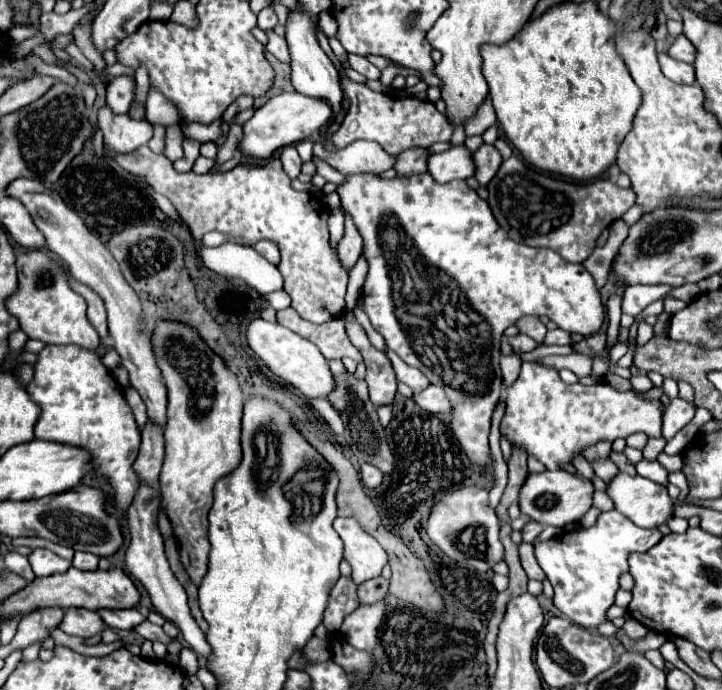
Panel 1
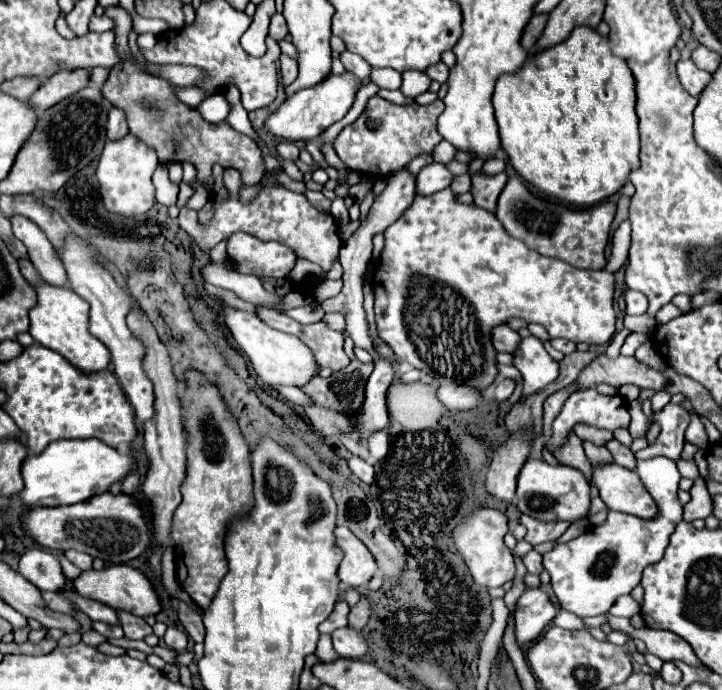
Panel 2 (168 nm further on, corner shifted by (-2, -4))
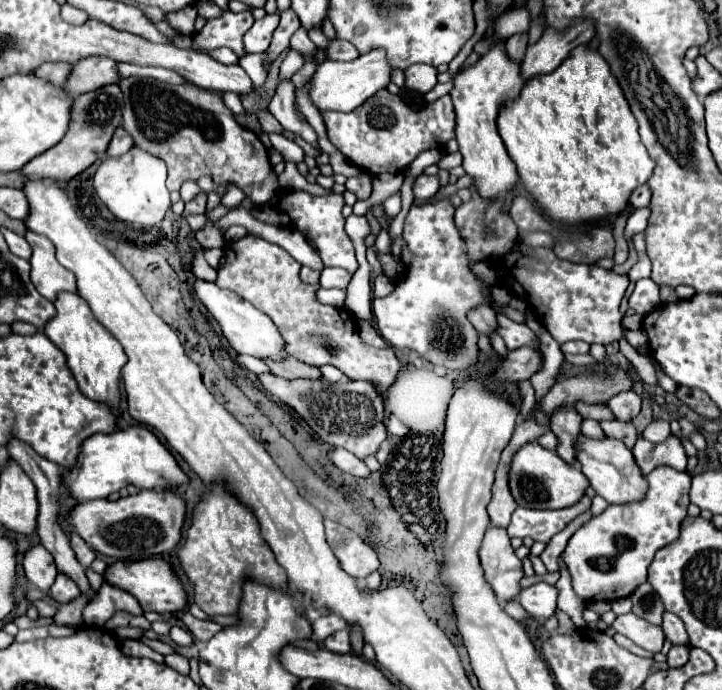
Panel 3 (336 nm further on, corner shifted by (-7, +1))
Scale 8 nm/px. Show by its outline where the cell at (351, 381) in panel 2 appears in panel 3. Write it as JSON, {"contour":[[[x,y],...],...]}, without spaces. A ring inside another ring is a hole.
{"contour":[[[293,357],[285,359],[283,363],[273,363],[273,361],[265,361],[271,367],[271,373],[277,377],[285,377],[289,381],[293,379],[323,379],[321,371],[317,367],[305,365]]]}

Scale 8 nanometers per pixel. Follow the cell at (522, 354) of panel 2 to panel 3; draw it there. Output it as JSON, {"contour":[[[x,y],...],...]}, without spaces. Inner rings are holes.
{"contour":[[[497,315],[499,329],[497,333],[503,337],[507,349],[517,349],[521,345],[533,345],[533,337],[537,337],[525,323],[515,323],[505,315]]]}

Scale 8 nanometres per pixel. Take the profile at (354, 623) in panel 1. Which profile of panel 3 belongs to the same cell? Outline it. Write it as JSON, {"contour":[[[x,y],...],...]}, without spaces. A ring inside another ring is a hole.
{"contour":[[[343,629],[343,631],[337,631],[333,635],[329,635],[325,641],[323,641],[323,647],[333,651],[333,653],[349,653],[351,651],[351,643],[349,643],[349,631]]]}

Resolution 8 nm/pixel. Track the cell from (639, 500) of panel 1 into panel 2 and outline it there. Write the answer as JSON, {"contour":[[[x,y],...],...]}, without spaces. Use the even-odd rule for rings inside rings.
{"contour":[[[616,462],[598,464],[592,468],[592,482],[596,484],[608,510],[626,512],[640,518],[656,516],[656,502],[634,470],[628,470]]]}

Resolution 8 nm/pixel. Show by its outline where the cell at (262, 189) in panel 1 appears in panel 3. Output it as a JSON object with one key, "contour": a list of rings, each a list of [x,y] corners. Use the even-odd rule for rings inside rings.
{"contour":[[[285,189],[285,191],[275,193],[275,197],[271,201],[267,201],[259,207],[253,207],[251,215],[261,223],[297,229],[309,243],[313,243],[319,249],[319,255],[321,255],[325,267],[342,267],[354,274],[359,265],[353,241],[349,239],[349,235],[343,229],[343,225],[345,225],[345,217],[341,213],[343,205],[345,205],[343,195],[337,195],[337,193],[317,197],[317,195],[305,193],[305,191]]]}

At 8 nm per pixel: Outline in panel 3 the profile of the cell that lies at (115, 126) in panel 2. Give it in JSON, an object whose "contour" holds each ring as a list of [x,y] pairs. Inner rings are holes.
{"contour":[[[117,127],[111,143],[109,143],[109,149],[107,149],[107,155],[111,157],[117,157],[117,155],[123,155],[127,153],[129,149],[133,147],[133,137],[129,137],[129,133],[125,133],[123,127]]]}

